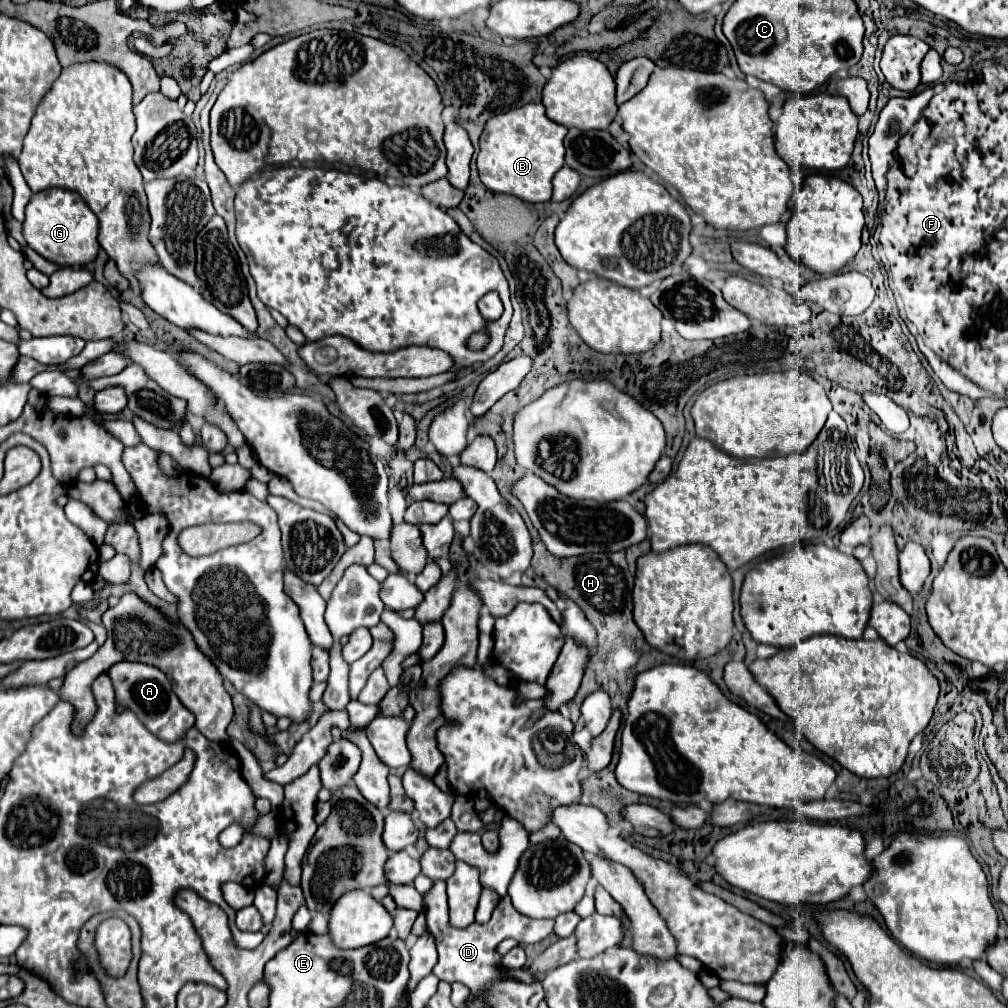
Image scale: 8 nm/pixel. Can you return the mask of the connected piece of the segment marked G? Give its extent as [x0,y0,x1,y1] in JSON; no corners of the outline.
[22,189,100,265]

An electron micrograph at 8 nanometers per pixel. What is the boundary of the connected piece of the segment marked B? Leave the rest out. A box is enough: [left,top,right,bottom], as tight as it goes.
[478,103,568,203]

